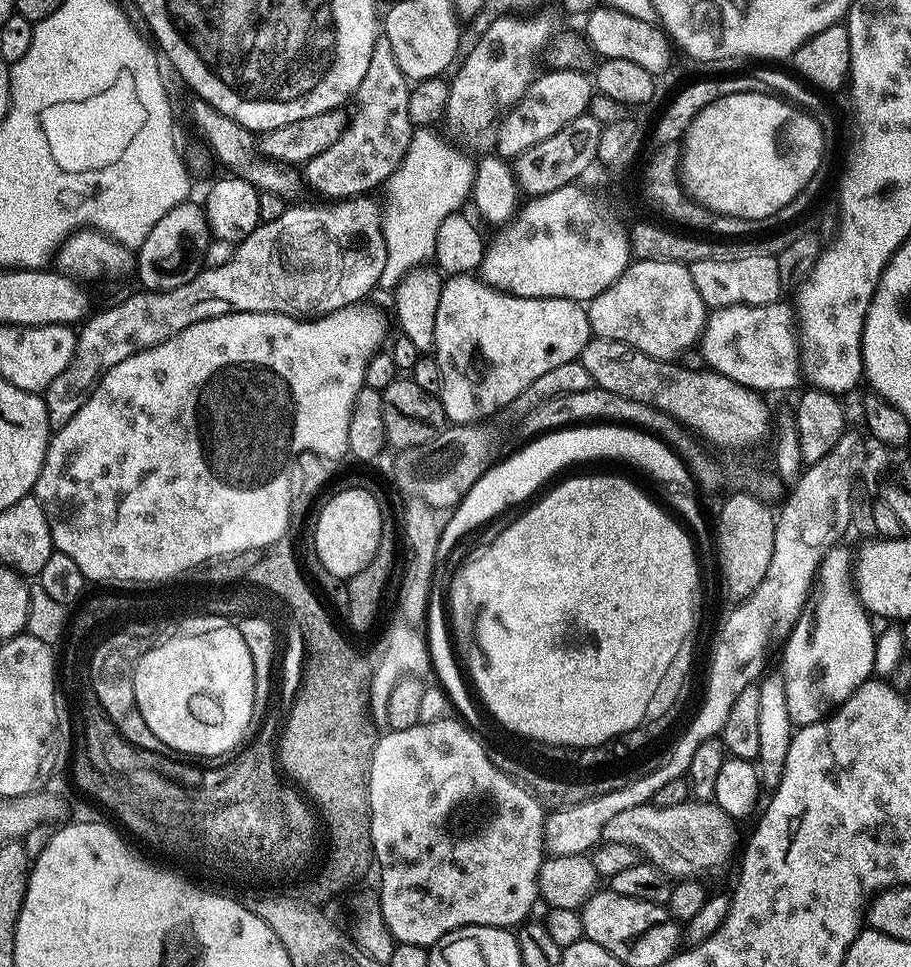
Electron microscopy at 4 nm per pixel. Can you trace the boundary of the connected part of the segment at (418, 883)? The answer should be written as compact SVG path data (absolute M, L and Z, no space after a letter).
M453 718L446 721L426 722L425 724L418 723L411 726L408 730L398 730L397 732L388 730L377 739L374 746L374 754L372 755L372 761L370 762L369 770L366 775L366 781L368 783L368 815L370 816L370 838L372 839L372 854L374 857L375 867L380 867L380 905L378 905L378 911L382 918L386 922L386 926L390 930L390 934L396 939L397 944L423 944L425 946L431 946L437 944L442 937L448 932L453 932L459 928L465 928L471 924L477 924L478 926L490 926L491 928L506 928L509 930L515 929L517 926L523 925L525 921L529 919L528 916L532 912L532 907L538 904L538 874L540 868L544 865L546 859L546 849L544 847L544 817L546 811L543 806L536 801L533 793L529 791L527 787L519 779L503 772L498 766L491 761L489 756L489 749L484 749L480 745L480 740L467 728L464 724L459 724L459 719Z

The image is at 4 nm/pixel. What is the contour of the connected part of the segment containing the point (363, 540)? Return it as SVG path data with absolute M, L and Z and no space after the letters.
M348 488L344 496L336 492L320 508L316 518L316 529L312 532L312 540L316 543L316 556L320 564L332 576L341 582L347 582L370 564L378 550L379 539L382 538L382 516L378 502L372 490L364 488Z

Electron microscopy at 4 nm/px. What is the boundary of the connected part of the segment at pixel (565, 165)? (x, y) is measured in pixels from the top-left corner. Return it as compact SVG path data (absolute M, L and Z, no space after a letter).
M585 114L574 118L554 138L546 138L546 142L538 142L538 146L532 146L514 161L516 183L521 193L529 192L529 197L535 198L542 194L550 194L550 190L558 190L567 184L575 184L581 178L580 175L596 164L598 154L598 142L602 138L602 125L598 118L591 114Z

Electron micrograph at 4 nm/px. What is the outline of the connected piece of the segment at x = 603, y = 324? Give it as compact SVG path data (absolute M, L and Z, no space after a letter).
M649 260L629 263L628 269L613 284L606 286L602 294L587 301L586 311L588 326L593 337L622 342L650 358L669 362L675 361L684 351L697 347L700 337L704 334L704 323L708 320L709 314L709 309L704 307L702 298L694 290L687 264Z

